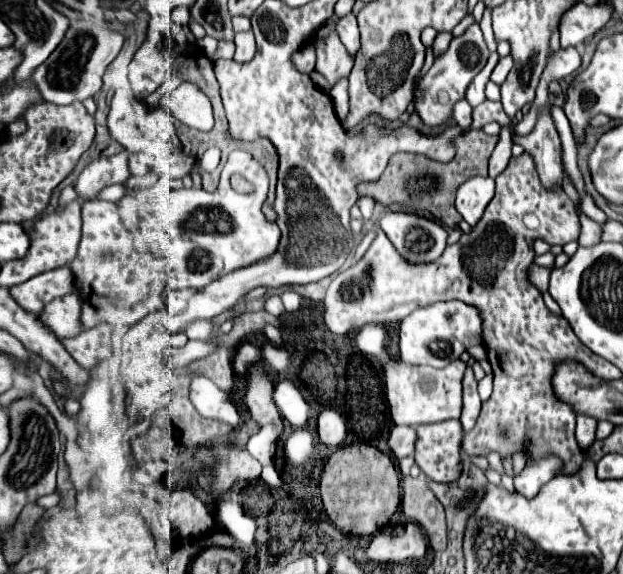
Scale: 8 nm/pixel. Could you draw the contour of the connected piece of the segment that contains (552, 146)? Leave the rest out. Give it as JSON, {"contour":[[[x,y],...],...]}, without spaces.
{"contour":[[[549,106],[543,110],[535,130],[527,136],[513,136],[513,142],[521,144],[533,156],[541,182],[547,188],[553,184],[561,186],[561,140],[549,116]]]}

